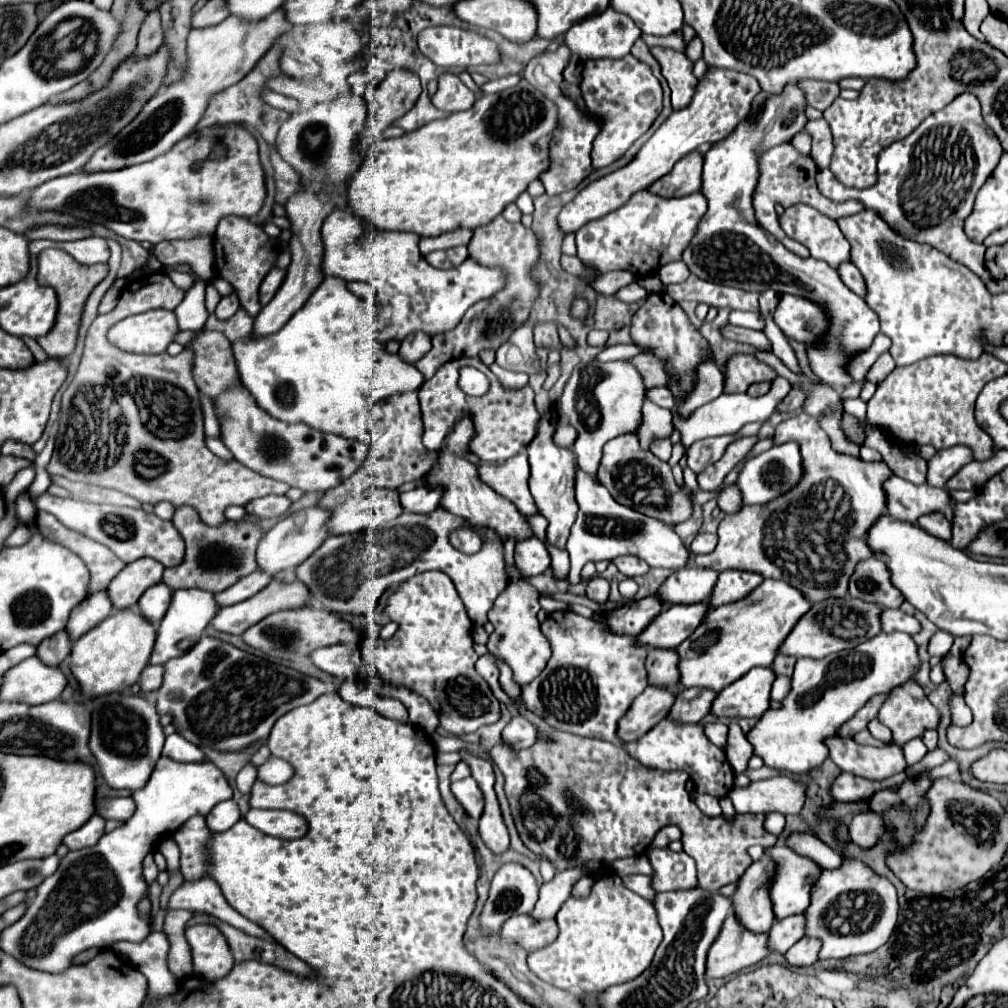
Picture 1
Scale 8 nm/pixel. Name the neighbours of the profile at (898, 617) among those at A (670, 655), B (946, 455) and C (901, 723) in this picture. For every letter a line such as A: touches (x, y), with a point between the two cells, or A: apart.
A: apart
B: apart
C: apart

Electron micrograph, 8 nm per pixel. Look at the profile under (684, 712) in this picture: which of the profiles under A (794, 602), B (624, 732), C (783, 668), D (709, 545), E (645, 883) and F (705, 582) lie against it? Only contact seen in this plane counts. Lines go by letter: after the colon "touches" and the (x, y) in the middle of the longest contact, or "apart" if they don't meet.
A: touches (699, 687)
B: touches (673, 705)
C: apart
D: apart
E: apart
F: apart

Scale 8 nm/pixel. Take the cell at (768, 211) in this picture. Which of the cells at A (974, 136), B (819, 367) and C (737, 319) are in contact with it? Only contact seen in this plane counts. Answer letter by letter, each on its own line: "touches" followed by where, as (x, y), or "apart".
A: touches (832, 198)
B: touches (754, 210)
C: apart

